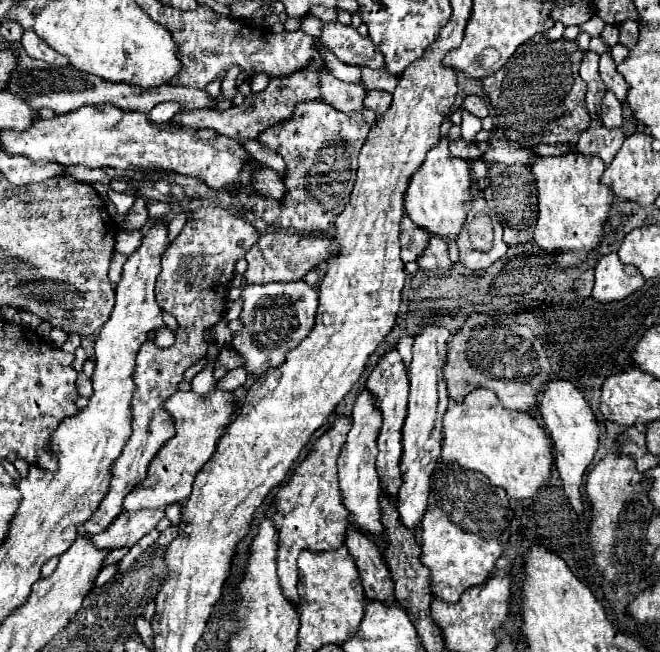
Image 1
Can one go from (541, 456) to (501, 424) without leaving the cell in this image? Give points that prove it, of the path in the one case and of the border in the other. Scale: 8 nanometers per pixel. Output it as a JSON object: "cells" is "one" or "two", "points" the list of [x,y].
{"cells":"one","points":[[521,438]]}

